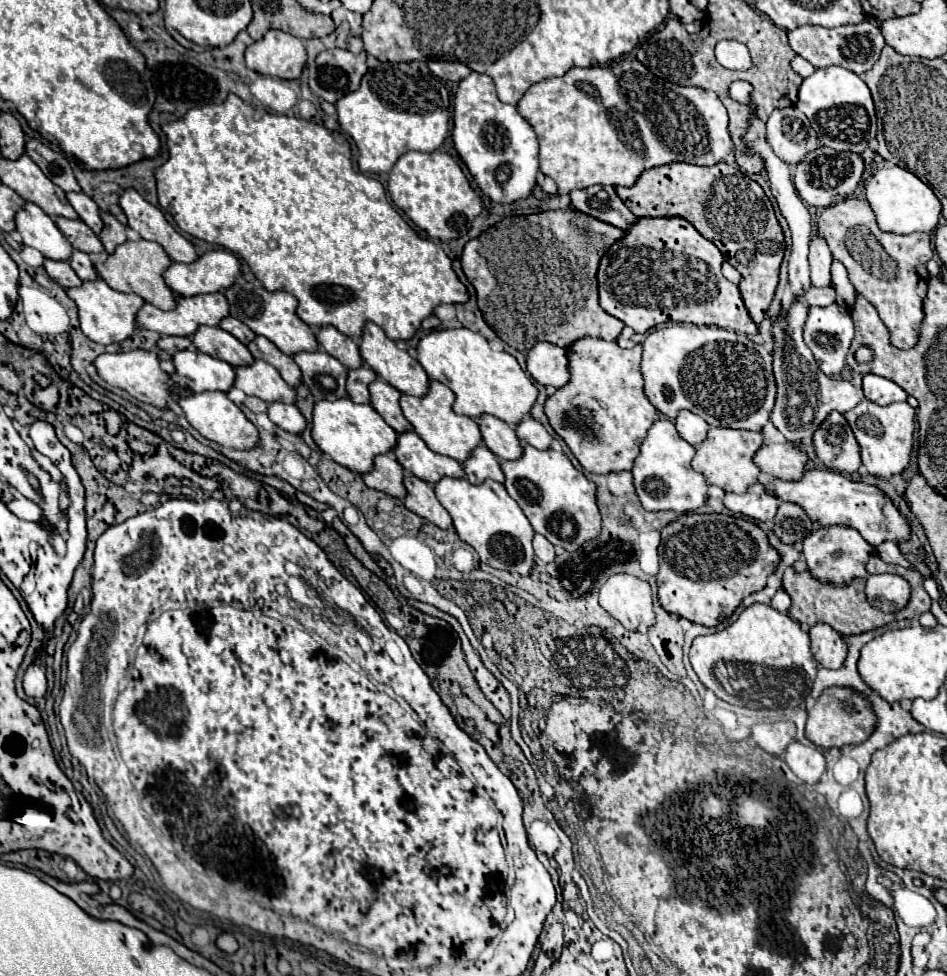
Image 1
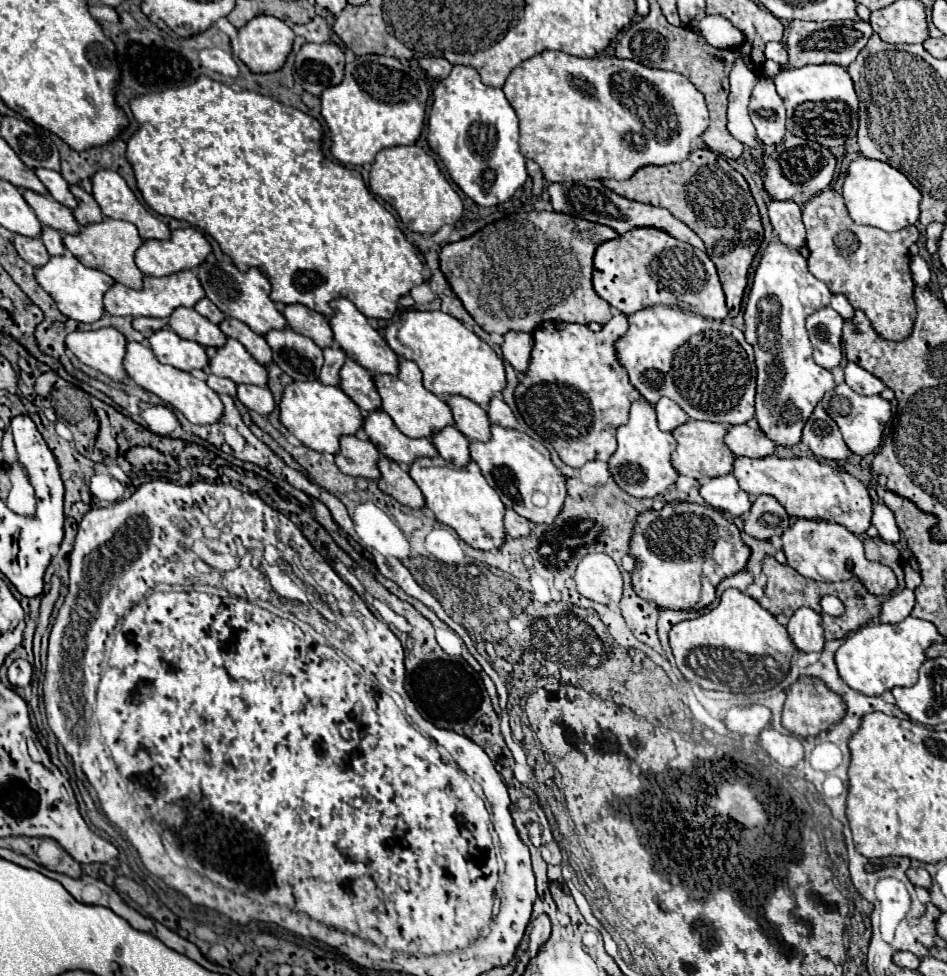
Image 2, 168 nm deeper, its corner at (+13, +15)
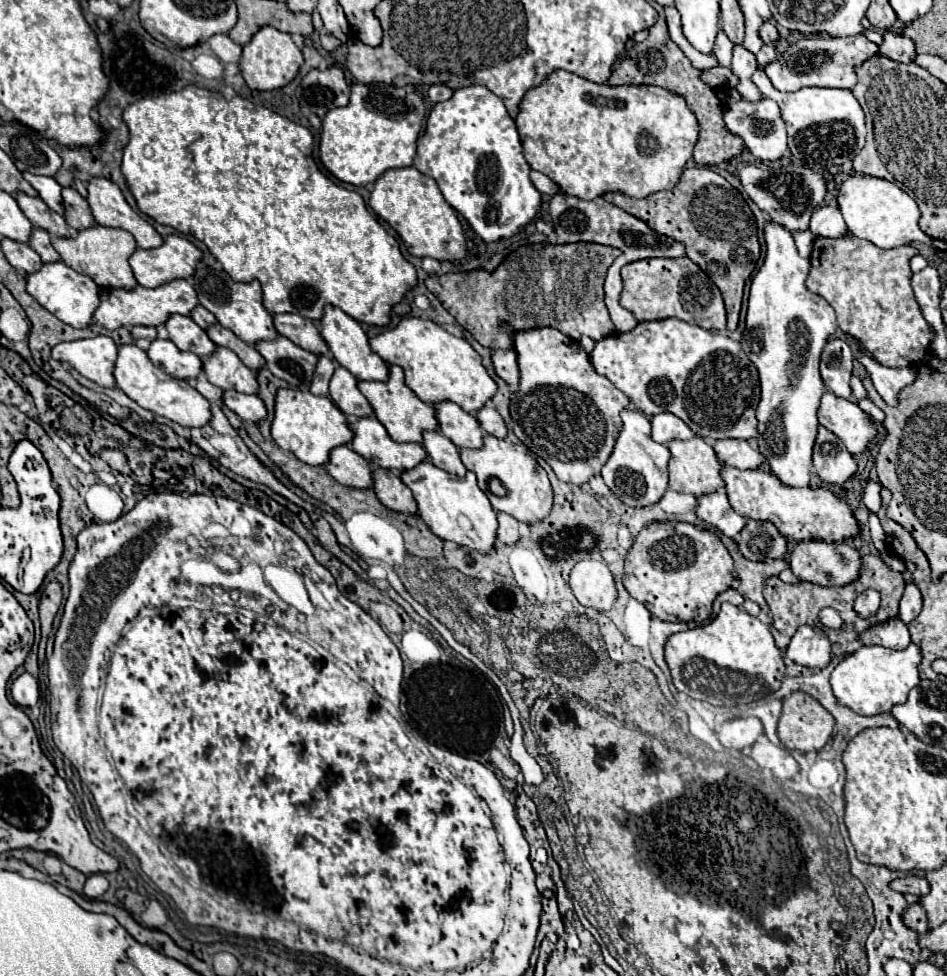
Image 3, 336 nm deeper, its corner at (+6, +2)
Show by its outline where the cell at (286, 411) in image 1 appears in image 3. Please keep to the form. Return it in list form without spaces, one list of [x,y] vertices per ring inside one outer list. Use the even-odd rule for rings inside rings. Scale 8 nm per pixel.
[[[223,391],[223,403],[233,413],[237,413],[237,417],[243,421],[257,423],[267,415],[265,405],[257,395],[245,395],[239,391]]]

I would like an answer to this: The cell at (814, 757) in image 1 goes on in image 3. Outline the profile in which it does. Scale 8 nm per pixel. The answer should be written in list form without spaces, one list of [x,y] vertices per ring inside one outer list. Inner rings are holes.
[[[759,737],[759,741],[751,747],[749,755],[761,769],[769,769],[779,779],[791,779],[799,773],[797,761],[791,757],[791,753],[783,747],[773,745],[767,737]]]

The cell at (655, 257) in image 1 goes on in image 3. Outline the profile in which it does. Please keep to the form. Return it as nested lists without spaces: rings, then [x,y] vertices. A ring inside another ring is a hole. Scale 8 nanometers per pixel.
[[[687,257],[679,259],[651,259],[651,261],[635,261],[621,269],[623,291],[621,291],[621,307],[631,311],[637,321],[653,321],[677,317],[687,323],[695,323],[707,327],[715,321],[717,331],[725,329],[725,305],[721,291],[713,281]]]

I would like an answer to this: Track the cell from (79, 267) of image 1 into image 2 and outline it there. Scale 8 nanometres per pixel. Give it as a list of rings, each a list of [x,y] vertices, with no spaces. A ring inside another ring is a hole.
[[[46,228],[46,230],[42,230],[40,238],[42,238],[44,246],[48,248],[50,256],[62,256],[64,254],[64,242],[62,242],[62,236],[60,236],[58,230]]]

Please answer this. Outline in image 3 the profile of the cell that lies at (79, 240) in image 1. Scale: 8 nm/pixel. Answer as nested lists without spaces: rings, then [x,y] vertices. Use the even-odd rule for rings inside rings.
[[[19,191],[15,195],[15,201],[17,201],[19,209],[25,213],[25,217],[31,221],[33,227],[41,227],[41,229],[45,229],[57,237],[69,237],[71,235],[63,215],[47,209],[47,205],[43,205],[43,201],[39,197],[29,197],[29,195]]]

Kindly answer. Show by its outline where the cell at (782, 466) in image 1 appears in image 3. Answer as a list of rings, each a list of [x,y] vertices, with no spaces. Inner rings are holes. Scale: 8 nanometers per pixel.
[[[719,439],[713,449],[723,465],[735,469],[757,469],[763,463],[763,455],[743,439]]]

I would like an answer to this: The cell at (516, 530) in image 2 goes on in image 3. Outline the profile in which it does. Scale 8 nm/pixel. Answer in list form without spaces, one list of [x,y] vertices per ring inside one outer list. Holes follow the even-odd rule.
[[[497,513],[497,521],[499,521],[499,527],[497,527],[497,539],[507,543],[507,545],[513,545],[515,541],[519,541],[519,521],[515,521],[511,515],[507,513]]]

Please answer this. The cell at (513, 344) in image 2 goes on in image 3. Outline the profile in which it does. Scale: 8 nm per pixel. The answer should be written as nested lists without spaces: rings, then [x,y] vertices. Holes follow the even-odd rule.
[[[513,349],[493,351],[491,361],[493,361],[495,373],[509,385],[511,391],[515,391],[517,385],[519,385],[519,369],[515,365],[515,353],[513,353]]]

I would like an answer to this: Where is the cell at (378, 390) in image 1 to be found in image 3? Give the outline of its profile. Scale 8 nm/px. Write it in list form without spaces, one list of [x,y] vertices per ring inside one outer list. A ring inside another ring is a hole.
[[[335,367],[335,373],[329,381],[329,399],[347,415],[347,417],[373,417],[369,401],[359,393],[357,379],[343,367]]]

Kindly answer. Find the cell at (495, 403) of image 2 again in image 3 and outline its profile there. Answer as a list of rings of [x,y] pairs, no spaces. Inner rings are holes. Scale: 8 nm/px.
[[[487,403],[485,407],[481,407],[475,417],[477,417],[479,425],[481,425],[489,435],[495,435],[497,439],[505,439],[505,437],[507,437],[507,427],[505,427],[501,415],[497,413],[497,409],[495,409],[491,403]]]

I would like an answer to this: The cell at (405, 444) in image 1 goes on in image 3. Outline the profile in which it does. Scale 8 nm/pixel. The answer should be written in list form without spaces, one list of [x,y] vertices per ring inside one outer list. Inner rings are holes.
[[[375,417],[351,419],[349,429],[353,431],[351,449],[377,467],[407,471],[427,459],[427,453],[419,443],[393,441]]]

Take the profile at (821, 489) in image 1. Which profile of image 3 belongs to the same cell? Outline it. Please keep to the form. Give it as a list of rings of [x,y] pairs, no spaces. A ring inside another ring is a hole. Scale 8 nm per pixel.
[[[729,465],[721,467],[721,479],[725,481],[727,499],[739,515],[753,521],[771,521],[779,529],[779,533],[785,535],[789,541],[821,539],[833,543],[849,539],[859,533],[857,519],[853,517],[849,505],[823,487],[787,489],[785,485],[779,485],[779,479],[771,473],[765,473],[761,469],[741,471]]]

